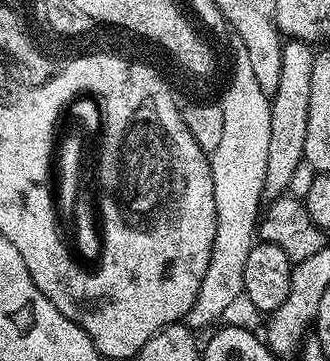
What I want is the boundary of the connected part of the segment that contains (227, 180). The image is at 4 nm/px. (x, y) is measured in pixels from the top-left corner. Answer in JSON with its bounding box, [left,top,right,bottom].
[185,47,272,330]

